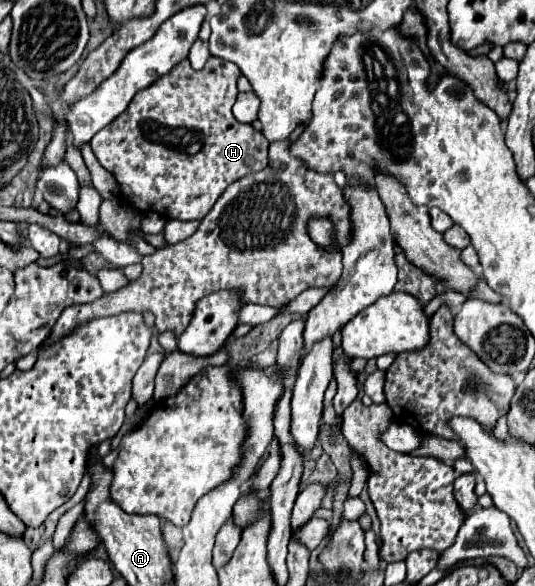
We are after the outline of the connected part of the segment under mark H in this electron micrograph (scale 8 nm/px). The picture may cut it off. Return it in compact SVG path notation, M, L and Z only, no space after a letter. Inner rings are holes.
M214 56L202 70L194 70L188 60L182 60L166 76L138 92L130 106L90 140L98 162L116 176L122 196L138 212L154 210L164 218L202 220L232 182L268 166L268 140L250 124L240 124L232 114L238 76L238 66Z

